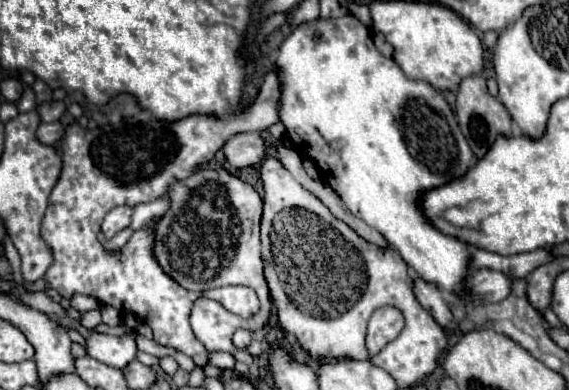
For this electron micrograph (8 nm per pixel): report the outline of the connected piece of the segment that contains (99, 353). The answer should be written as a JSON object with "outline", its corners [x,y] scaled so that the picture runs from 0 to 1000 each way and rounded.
{"outline":[[[162,854],[151,874],[155,874],[155,890],[151,890],[155,910],[193,941],[218,946],[228,926],[239,921],[239,905],[243,905],[239,874],[228,859],[200,864],[200,859]]]}

